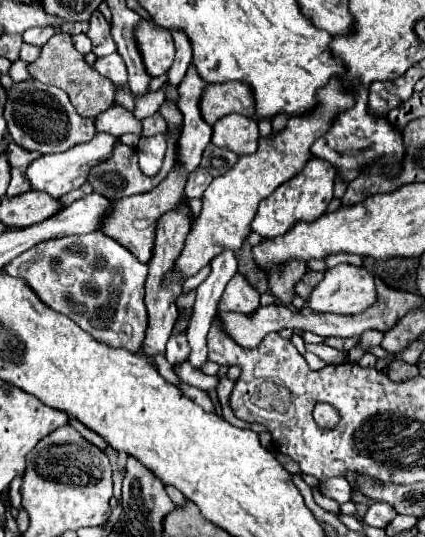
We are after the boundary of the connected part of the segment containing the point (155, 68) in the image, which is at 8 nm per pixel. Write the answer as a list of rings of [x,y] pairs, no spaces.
[[[141,19],[135,25],[135,43],[143,57],[143,65],[151,77],[165,75],[173,63],[175,47],[173,37],[167,29],[159,29],[157,25]]]

